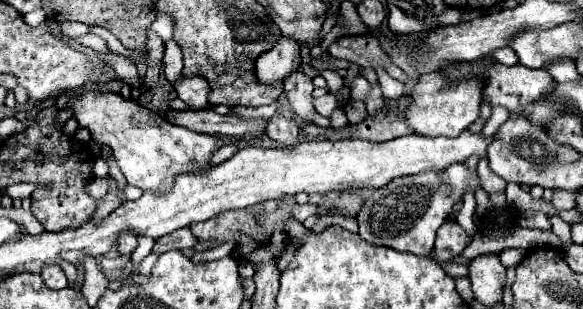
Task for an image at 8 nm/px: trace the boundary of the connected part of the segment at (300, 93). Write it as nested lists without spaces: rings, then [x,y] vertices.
[[[294,70],[286,80],[284,80],[284,94],[294,110],[296,116],[300,116],[306,122],[314,120],[314,104],[312,104],[312,78],[302,74],[300,70]]]

